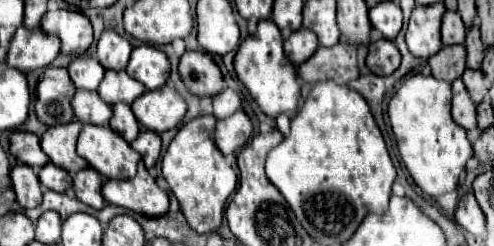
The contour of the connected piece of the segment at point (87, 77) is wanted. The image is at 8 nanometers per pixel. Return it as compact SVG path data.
M76 56L68 66L70 78L76 84L76 88L82 90L96 90L100 80L104 78L104 68L96 58L90 56Z

